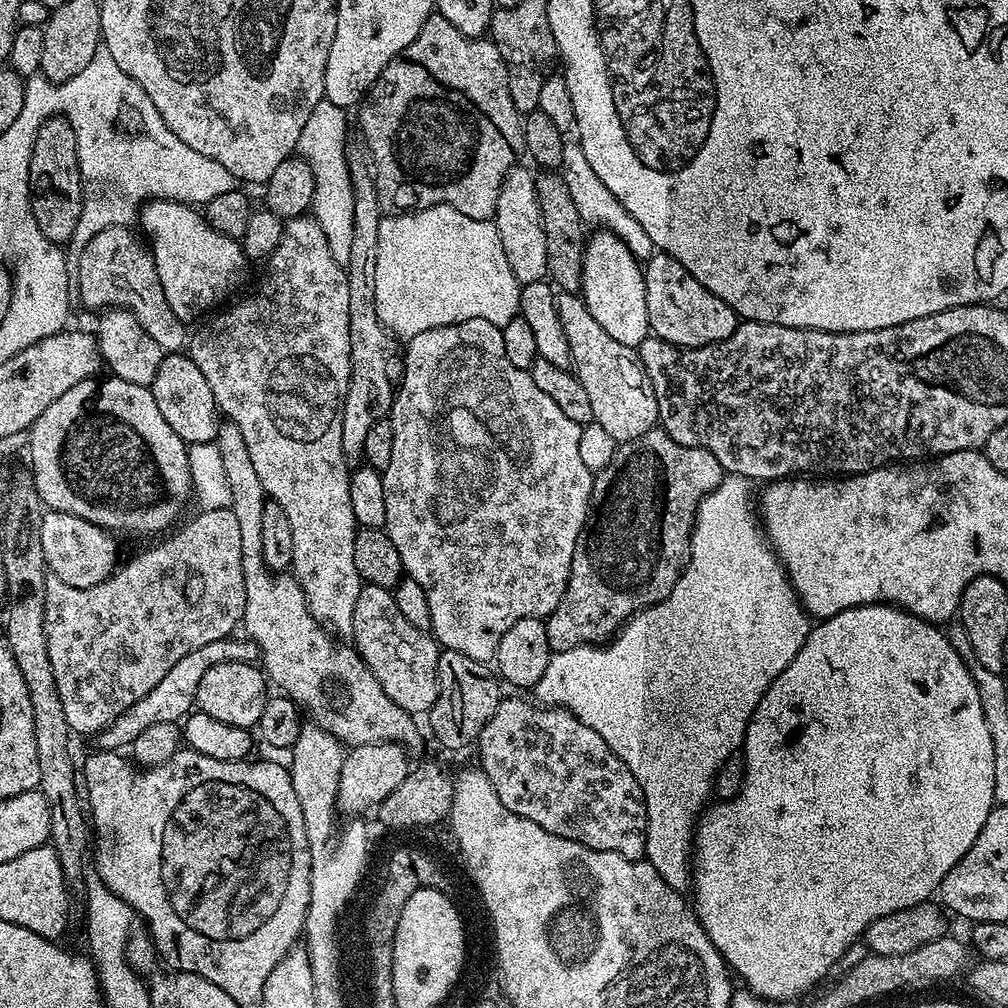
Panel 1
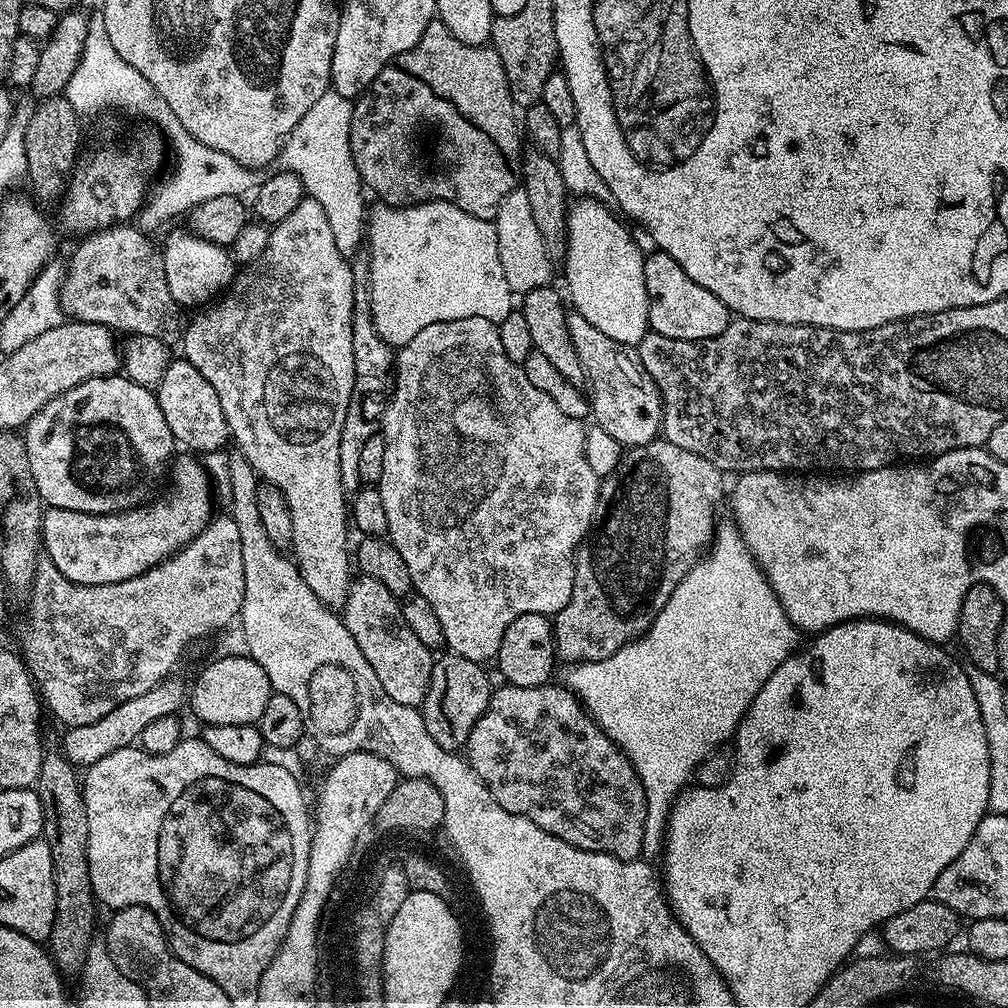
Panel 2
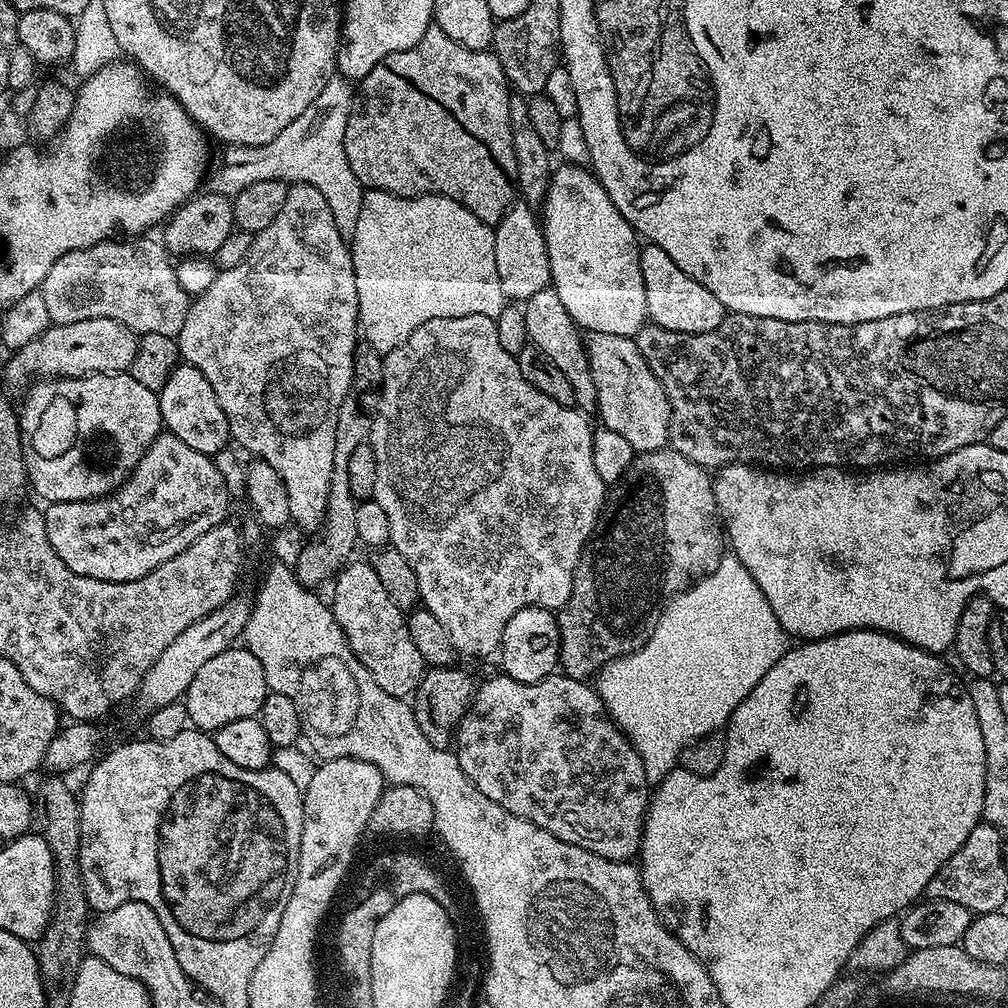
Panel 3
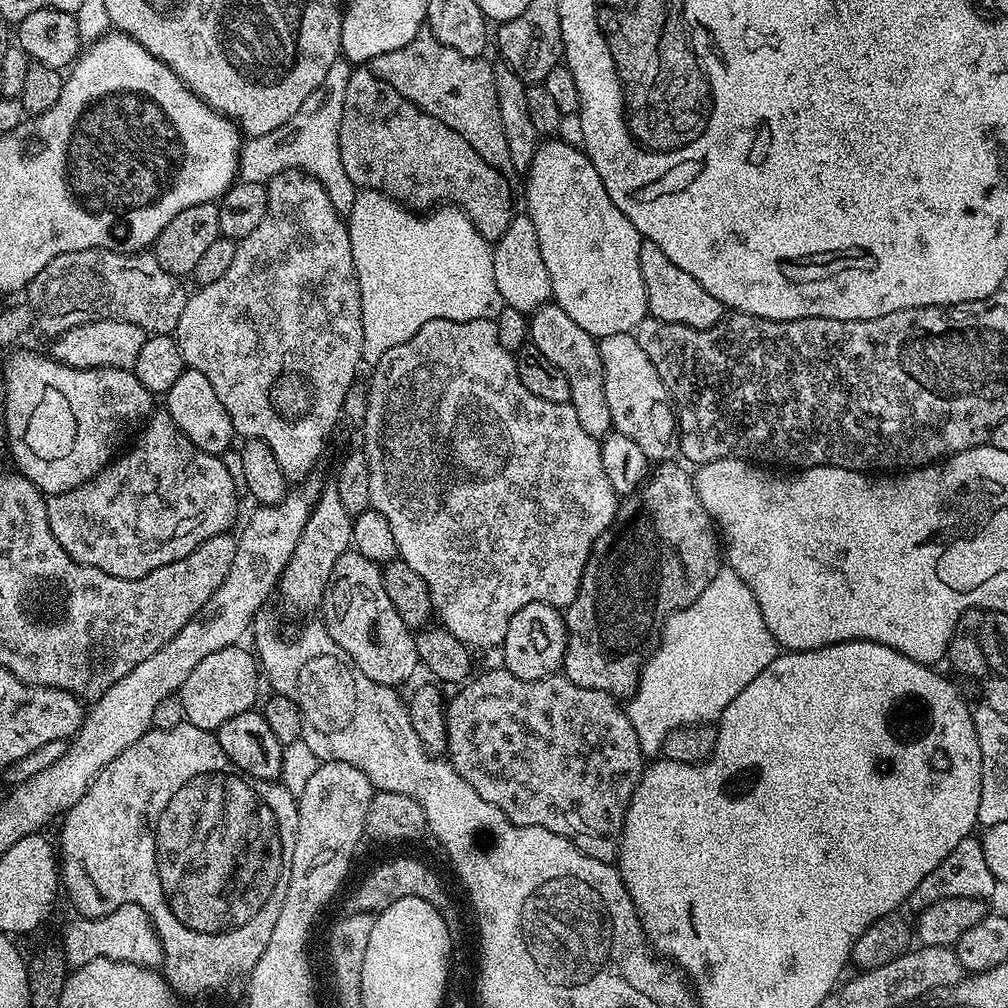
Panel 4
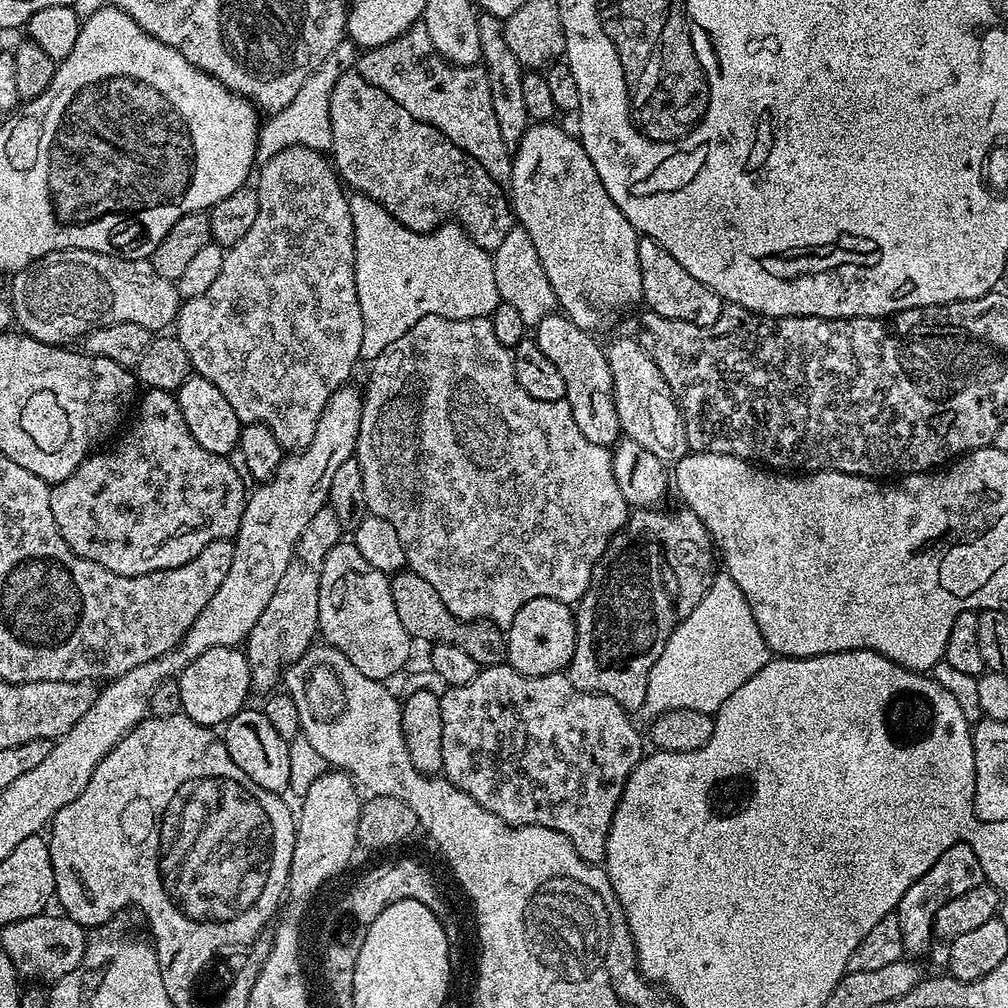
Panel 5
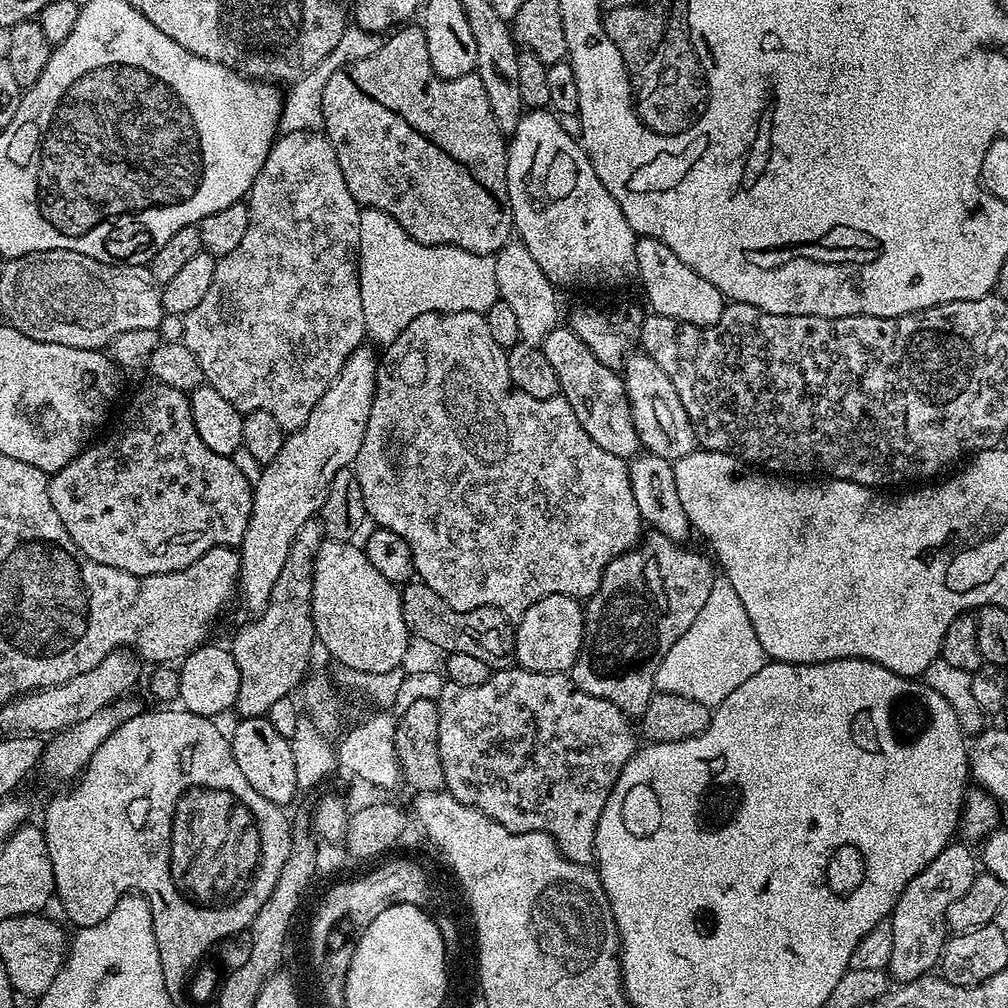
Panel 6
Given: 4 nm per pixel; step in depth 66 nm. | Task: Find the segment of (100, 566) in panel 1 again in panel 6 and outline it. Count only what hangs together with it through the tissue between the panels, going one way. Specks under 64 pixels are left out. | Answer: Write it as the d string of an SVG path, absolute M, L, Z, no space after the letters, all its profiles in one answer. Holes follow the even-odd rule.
M155 382L147 383L133 394L132 401L125 406L124 413L121 414L120 421L116 424L116 429L105 440L97 439L95 442L89 443L84 451L79 452L66 466L62 466L62 470L51 473L48 482L50 502L54 506L54 510L58 510L58 518L62 518L62 526L66 526L66 534L70 534L74 546L78 546L80 553L102 566L114 566L114 570L122 570L131 576L153 576L182 570L186 566L198 562L198 558L202 558L202 554L206 554L210 550L236 548L244 540L246 526L250 522L252 513L254 485L246 482L242 470L238 470L238 466L234 466L231 456L214 454L214 450L210 450L210 446L206 446L206 442L202 442L202 438L198 438L198 430L194 430L194 418L190 414L189 393L174 390L174 386Z

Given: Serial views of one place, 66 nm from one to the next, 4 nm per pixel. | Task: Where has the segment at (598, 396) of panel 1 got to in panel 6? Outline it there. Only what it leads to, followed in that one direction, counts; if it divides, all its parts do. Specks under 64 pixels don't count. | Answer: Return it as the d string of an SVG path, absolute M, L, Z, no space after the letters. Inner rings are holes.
M632 354L624 362L622 375L641 445L656 456L673 462L697 451L696 432L686 414L686 406L682 406L682 398L678 398L678 390L674 390L674 382L666 378L662 366L658 366L658 362L648 356Z

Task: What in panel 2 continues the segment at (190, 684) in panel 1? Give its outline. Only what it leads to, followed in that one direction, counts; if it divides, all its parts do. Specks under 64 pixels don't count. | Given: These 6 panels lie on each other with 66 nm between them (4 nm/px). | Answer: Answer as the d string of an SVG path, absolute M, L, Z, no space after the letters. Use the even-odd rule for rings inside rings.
M165 678L158 686L146 690L146 694L138 694L138 698L130 698L130 702L122 702L122 706L114 706L110 714L98 718L98 722L86 722L86 726L74 726L65 731L62 753L69 763L77 769L87 770L98 758L106 758L106 754L114 754L114 750L133 747L139 741L142 730L155 722L157 718L177 715L186 704L186 684L180 680Z

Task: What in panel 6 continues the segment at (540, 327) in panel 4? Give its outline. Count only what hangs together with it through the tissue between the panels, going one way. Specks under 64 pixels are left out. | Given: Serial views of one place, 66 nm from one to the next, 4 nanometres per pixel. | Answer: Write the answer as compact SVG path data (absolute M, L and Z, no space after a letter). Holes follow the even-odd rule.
M557 326L550 330L542 347L554 374L558 374L560 395L570 402L570 410L574 410L574 418L578 418L582 430L586 430L602 450L610 450L610 454L615 456L635 457L642 445L634 426L623 375L617 369L598 362L571 326Z

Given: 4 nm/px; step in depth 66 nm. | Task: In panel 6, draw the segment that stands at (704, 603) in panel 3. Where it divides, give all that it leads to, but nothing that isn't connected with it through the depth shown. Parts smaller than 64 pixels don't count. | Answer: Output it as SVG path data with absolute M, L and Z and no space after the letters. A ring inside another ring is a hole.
M717 578L710 598L706 598L698 618L694 618L694 626L690 626L690 630L670 646L670 654L662 658L656 675L656 692L682 694L682 698L694 698L694 702L715 706L730 698L742 682L754 678L765 662L762 642L758 642L758 634L754 634L746 606L742 606L728 580Z

